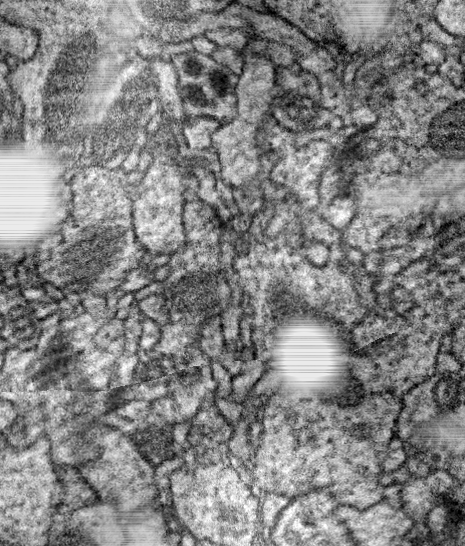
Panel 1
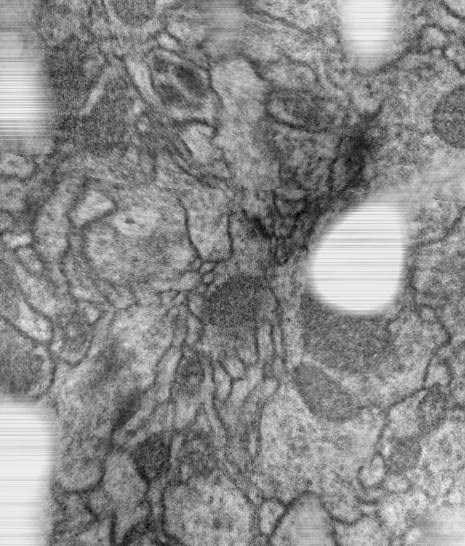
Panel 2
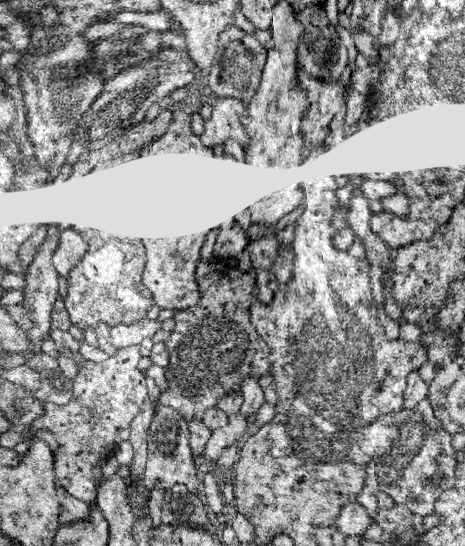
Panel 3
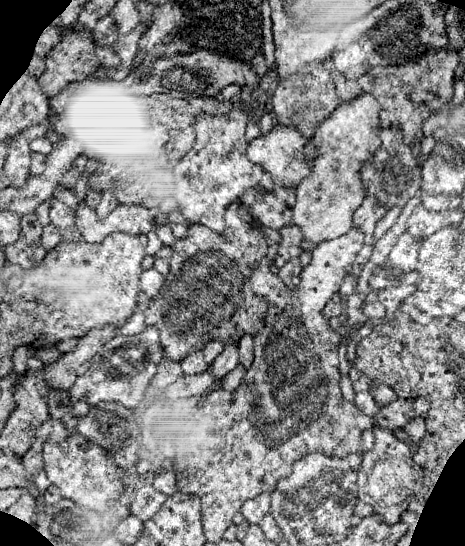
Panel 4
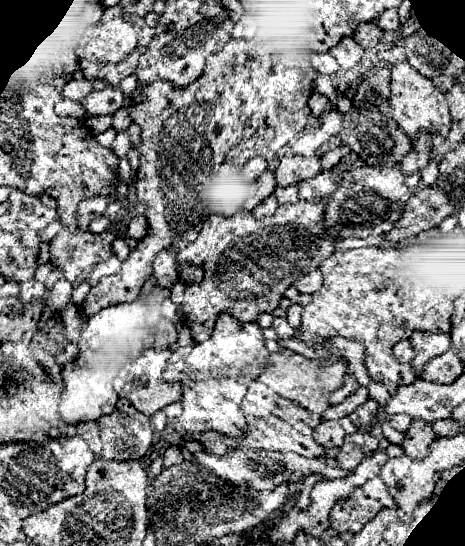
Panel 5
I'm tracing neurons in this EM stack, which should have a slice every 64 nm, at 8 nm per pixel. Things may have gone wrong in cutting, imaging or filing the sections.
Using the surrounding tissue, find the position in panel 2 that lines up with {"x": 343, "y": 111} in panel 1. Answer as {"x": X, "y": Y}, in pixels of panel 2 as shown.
{"x": 346, "y": 101}

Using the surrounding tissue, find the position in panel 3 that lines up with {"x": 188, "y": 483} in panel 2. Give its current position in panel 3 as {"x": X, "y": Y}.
{"x": 169, "y": 526}

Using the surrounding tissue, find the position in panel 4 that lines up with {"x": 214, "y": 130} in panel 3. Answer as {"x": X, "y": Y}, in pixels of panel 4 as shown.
{"x": 265, "y": 152}

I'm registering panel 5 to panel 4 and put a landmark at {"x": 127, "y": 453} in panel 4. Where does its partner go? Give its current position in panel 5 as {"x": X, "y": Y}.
{"x": 363, "y": 110}

